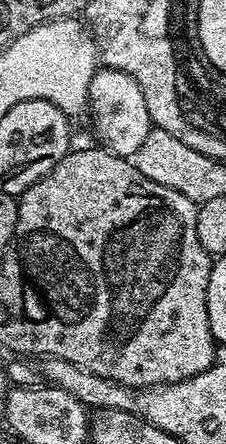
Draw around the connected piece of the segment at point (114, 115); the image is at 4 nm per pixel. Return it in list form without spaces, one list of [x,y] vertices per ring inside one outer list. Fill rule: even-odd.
[[[99,68],[91,79],[88,90],[89,116],[99,144],[124,158],[134,157],[152,130],[145,95],[136,79],[120,70]]]

